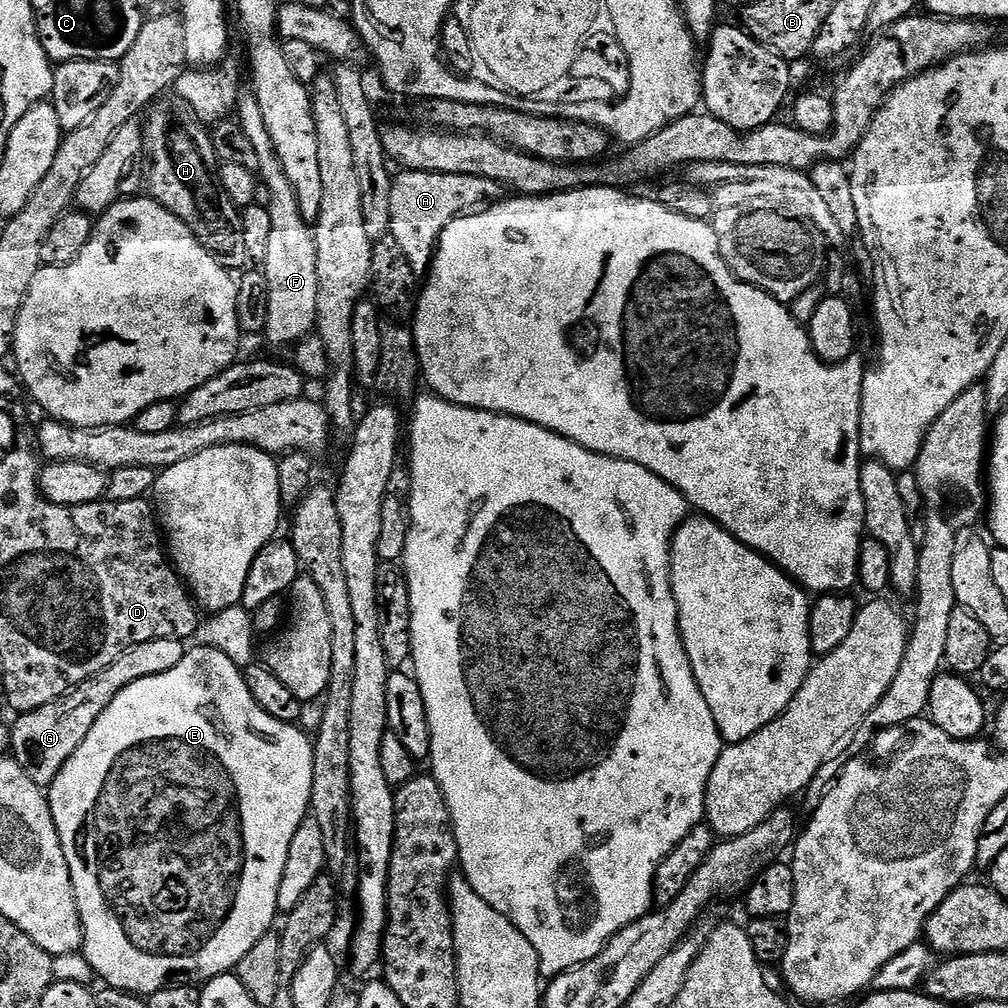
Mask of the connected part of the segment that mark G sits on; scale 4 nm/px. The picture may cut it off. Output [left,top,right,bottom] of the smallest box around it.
[11,638,186,786]

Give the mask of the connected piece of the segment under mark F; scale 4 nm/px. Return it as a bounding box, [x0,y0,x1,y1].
[235,90,318,346]

